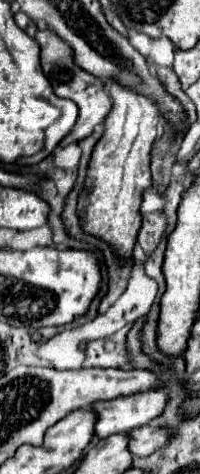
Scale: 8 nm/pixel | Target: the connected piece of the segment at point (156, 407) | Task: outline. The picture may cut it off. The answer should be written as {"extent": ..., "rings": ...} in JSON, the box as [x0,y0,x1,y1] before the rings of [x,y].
{"extent":[94,390,168,438],"rings":[[[150,390],[134,396],[120,396],[108,402],[94,404],[100,410],[100,422],[96,422],[96,436],[106,438],[118,432],[136,430],[164,412],[168,394],[164,390]]]}

